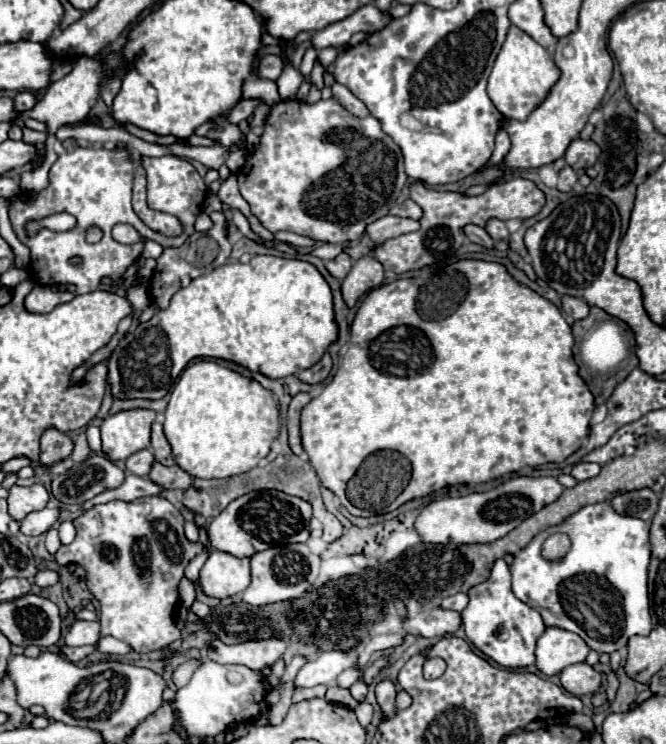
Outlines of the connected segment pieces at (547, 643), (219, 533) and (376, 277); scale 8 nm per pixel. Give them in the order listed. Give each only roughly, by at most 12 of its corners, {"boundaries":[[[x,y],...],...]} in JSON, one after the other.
{"boundaries":[[[548,626],[536,642],[536,668],[554,676],[584,662],[578,634]],[[280,490],[232,500],[208,528],[238,558],[306,542],[310,502]],[[366,254],[342,280],[342,296],[352,308],[384,282],[382,264]]]}

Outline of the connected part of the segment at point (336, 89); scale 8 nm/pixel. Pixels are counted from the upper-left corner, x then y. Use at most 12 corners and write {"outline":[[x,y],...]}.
{"outline":[[334,84],[334,98],[350,114],[366,118],[370,114],[346,86]]}

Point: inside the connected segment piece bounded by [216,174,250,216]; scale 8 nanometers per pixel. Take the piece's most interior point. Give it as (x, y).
(229, 194)

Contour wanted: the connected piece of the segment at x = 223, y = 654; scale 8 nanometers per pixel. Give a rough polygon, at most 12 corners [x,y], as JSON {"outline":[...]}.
{"outline":[[216,638],[208,658],[260,672],[282,658],[286,640],[248,640],[232,646]]}

